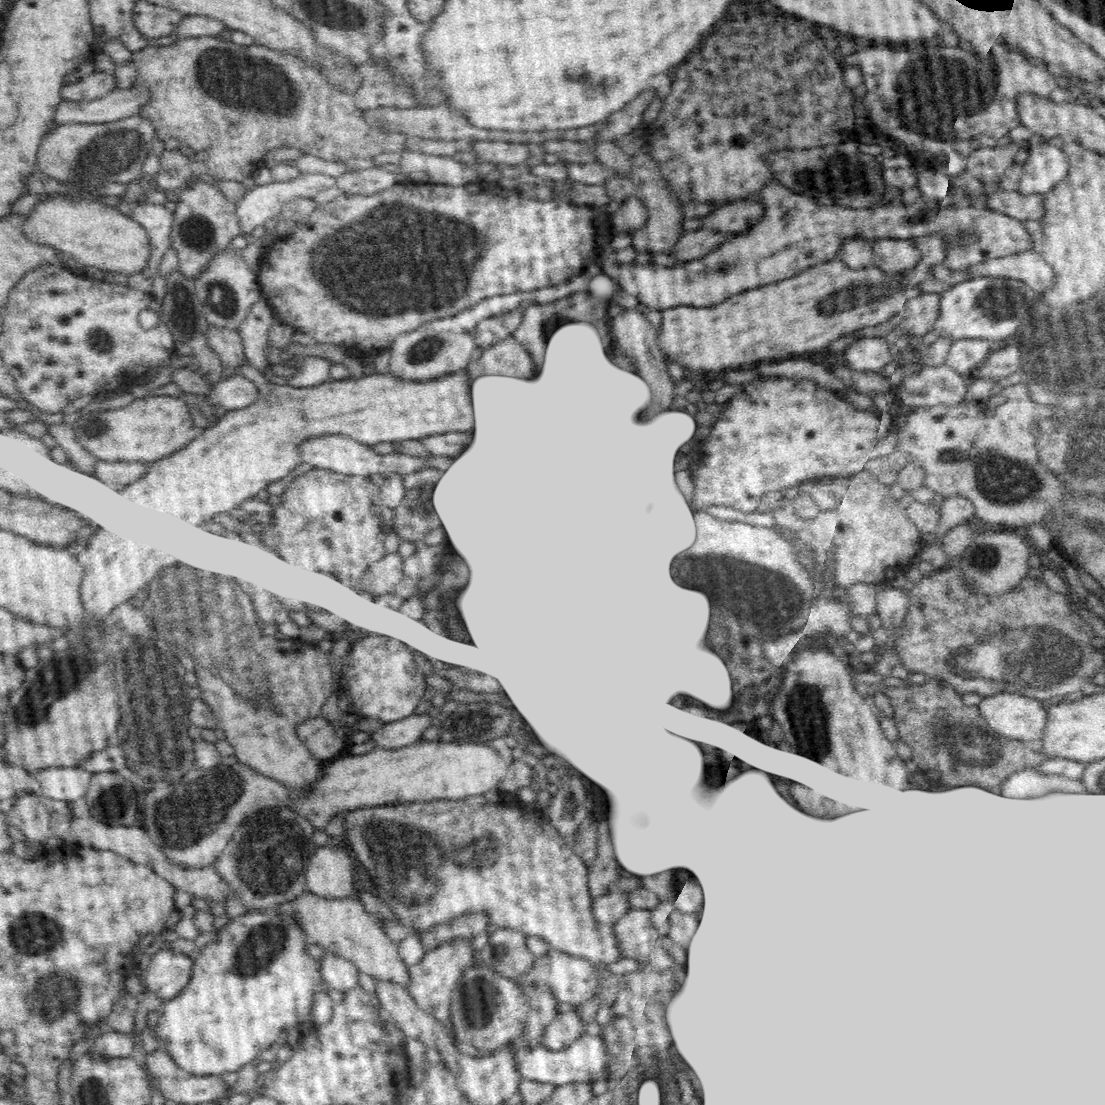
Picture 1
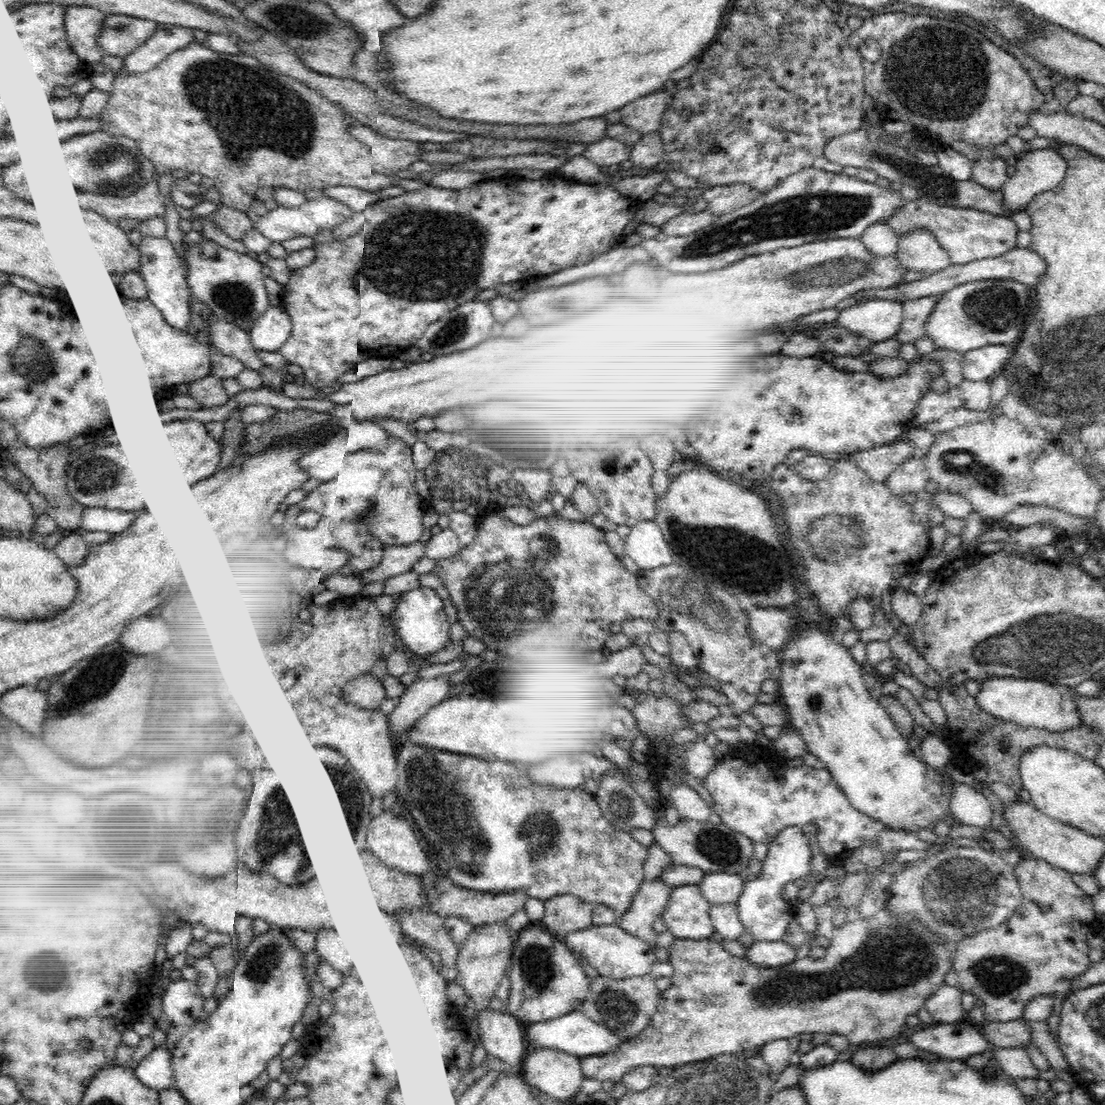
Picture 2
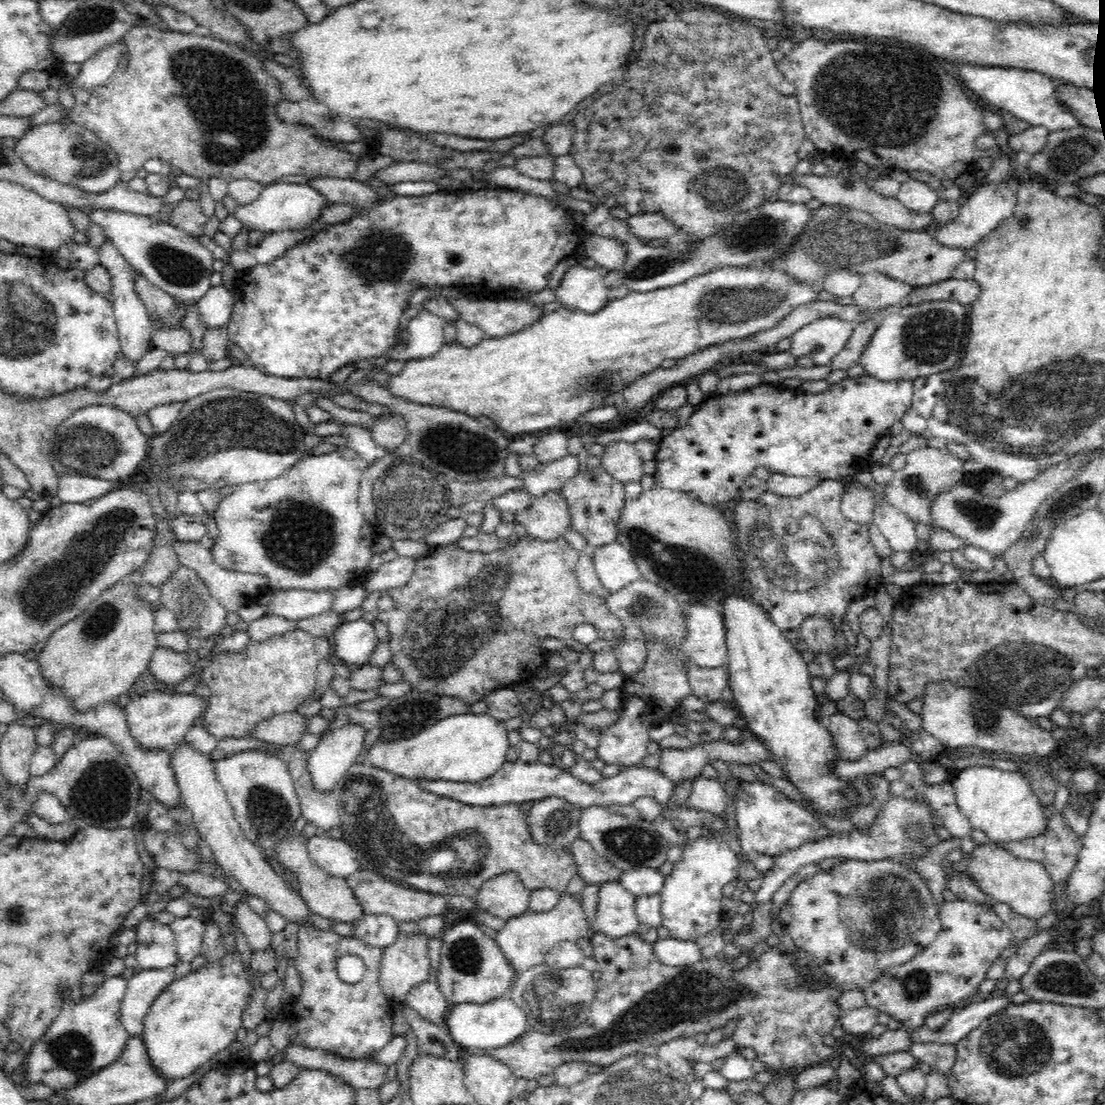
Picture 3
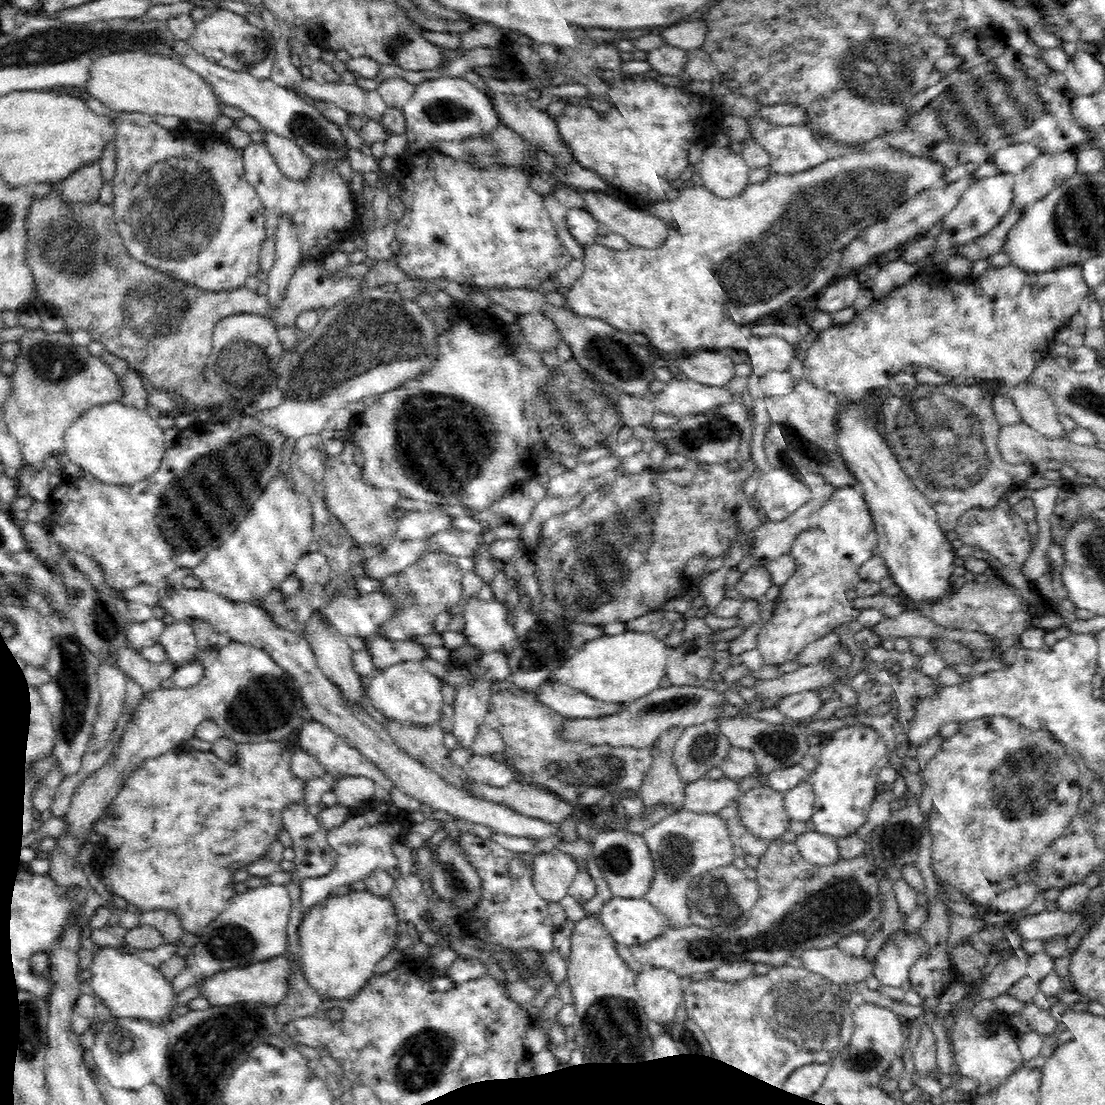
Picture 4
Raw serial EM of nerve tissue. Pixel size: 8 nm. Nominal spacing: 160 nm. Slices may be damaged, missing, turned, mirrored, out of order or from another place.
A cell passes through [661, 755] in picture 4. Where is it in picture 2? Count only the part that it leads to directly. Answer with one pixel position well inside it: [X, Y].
[562, 915]

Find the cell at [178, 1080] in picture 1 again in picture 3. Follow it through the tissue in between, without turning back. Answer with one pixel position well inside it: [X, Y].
[130, 1080]

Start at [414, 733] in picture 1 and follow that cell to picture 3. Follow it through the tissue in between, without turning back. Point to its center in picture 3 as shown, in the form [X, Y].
[327, 764]

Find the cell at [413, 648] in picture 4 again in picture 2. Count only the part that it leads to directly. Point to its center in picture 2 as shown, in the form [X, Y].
[365, 691]

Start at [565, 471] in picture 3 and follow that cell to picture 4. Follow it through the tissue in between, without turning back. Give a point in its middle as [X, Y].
[684, 398]

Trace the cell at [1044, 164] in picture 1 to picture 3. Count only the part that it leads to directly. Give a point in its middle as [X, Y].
[988, 208]

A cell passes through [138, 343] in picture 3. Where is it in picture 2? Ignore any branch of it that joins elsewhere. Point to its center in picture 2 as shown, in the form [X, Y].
[163, 273]

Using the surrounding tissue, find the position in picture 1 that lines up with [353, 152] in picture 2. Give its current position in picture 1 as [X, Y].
[344, 130]

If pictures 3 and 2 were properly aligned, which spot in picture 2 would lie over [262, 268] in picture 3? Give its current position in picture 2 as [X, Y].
[311, 282]

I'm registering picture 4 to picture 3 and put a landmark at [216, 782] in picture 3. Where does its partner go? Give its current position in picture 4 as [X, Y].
[365, 699]

